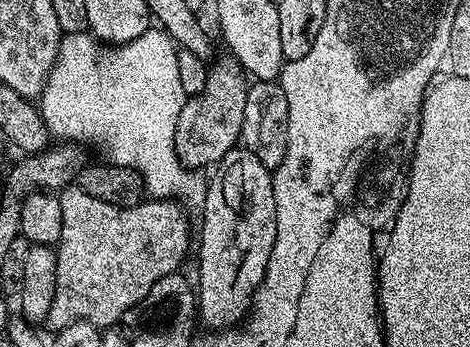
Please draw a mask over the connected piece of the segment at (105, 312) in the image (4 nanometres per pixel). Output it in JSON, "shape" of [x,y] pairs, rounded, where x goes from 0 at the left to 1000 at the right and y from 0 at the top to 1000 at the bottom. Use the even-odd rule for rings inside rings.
{"shape":[[[143,536],[130,545],[123,565],[128,582],[128,617],[132,620],[132,648],[128,651],[128,686],[119,706],[123,738],[123,764],[119,767],[119,841],[117,859],[111,865],[109,890],[94,925],[96,942],[106,942],[109,951],[121,951],[136,939],[153,939],[153,928],[187,928],[202,934],[211,951],[232,948],[236,939],[262,919],[277,890],[302,867],[306,847],[315,847],[315,836],[323,836],[323,824],[332,824],[332,813],[340,813],[340,801],[349,801],[357,790],[381,781],[389,767],[387,746],[396,738],[396,723],[406,723],[409,715],[409,669],[404,680],[404,646],[396,637],[398,614],[391,608],[385,585],[366,576],[338,576],[334,571],[313,573],[300,588],[281,594],[279,599],[249,599],[230,582],[213,582],[213,571],[196,571],[196,559],[179,559],[179,548],[164,536]]]}

